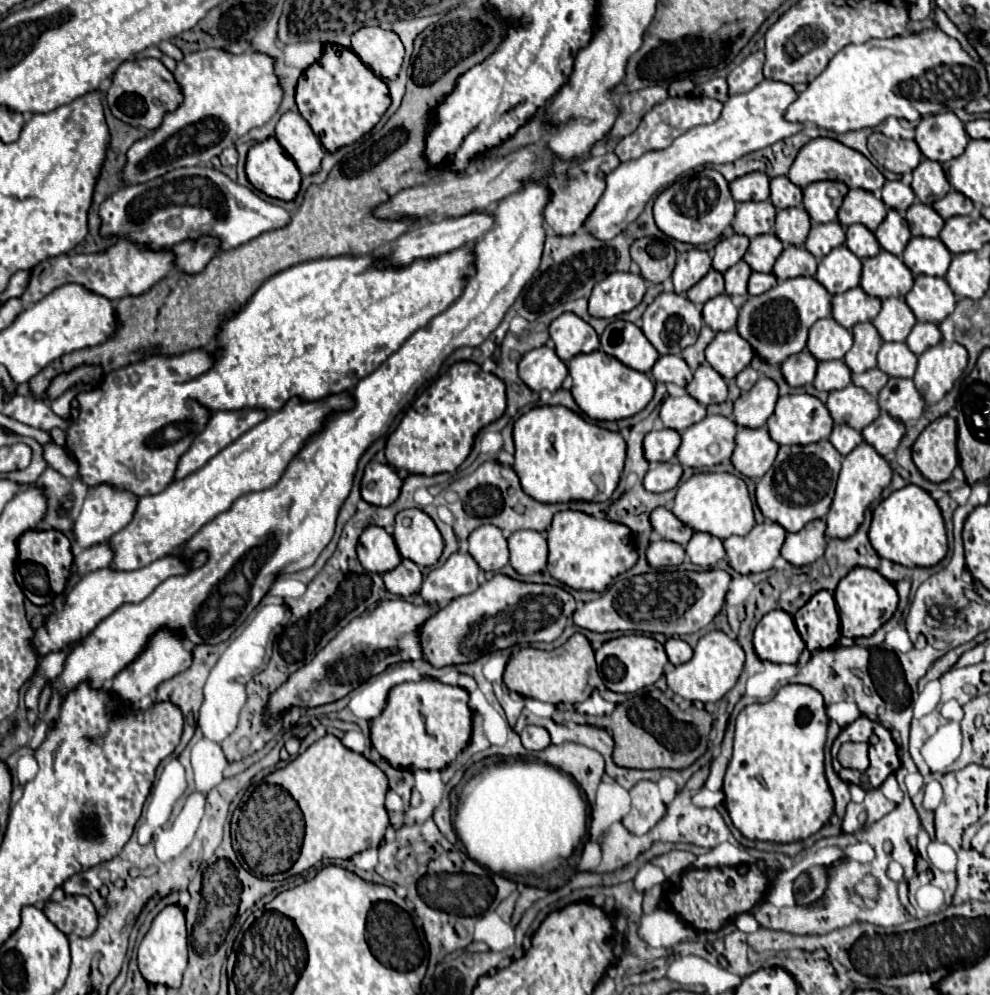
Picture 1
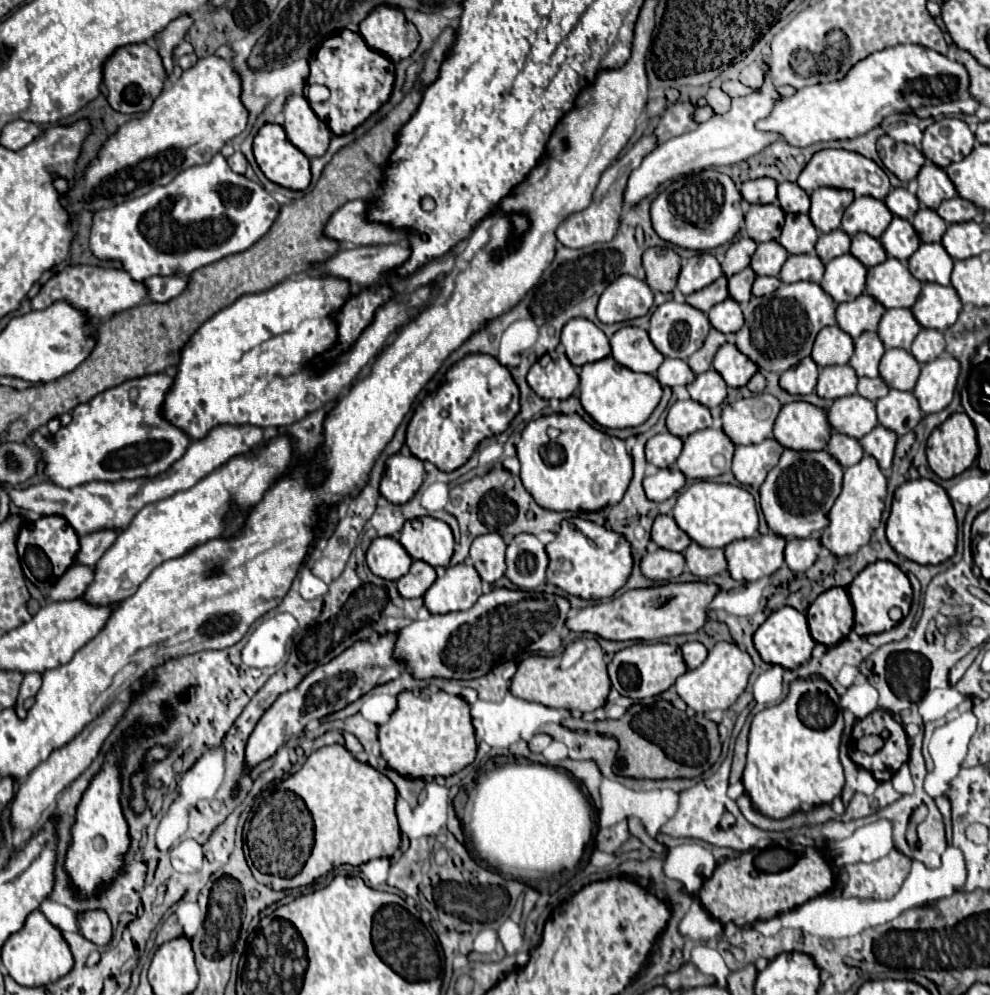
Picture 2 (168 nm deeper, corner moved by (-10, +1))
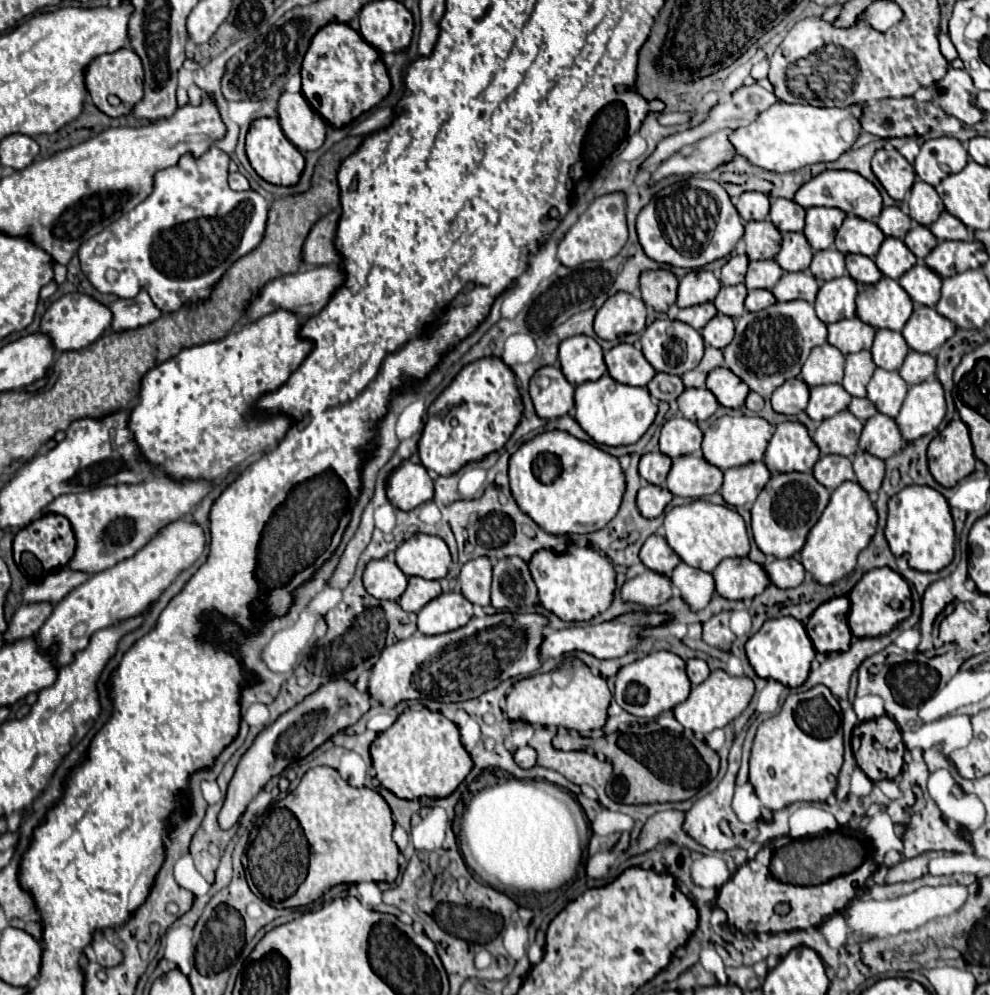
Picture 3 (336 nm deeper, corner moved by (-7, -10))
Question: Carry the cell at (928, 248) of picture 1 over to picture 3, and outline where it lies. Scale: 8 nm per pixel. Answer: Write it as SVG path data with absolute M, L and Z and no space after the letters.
M917 262L909 272L905 272L899 278L899 286L917 304L933 308L939 302L941 278L933 270L929 270L923 262Z

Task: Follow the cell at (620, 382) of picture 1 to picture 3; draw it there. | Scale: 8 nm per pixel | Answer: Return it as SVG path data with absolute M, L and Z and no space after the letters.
M603 374L595 382L583 382L575 388L575 420L597 442L605 446L629 446L635 444L647 428L653 424L657 404L651 400L645 388L635 388L615 382L609 374Z

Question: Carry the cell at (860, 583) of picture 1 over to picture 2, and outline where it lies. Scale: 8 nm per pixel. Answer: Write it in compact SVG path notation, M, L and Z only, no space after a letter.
M876 561L858 573L858 577L854 577L854 581L848 585L848 595L854 607L854 631L858 635L874 635L892 629L896 623L888 617L888 611L892 607L900 607L902 613L908 615L912 603L912 587L908 577L890 561Z

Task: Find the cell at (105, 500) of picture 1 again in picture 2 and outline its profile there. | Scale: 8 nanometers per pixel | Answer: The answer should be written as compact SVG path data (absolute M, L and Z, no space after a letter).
M102 529L80 537L80 553L76 557L76 563L82 565L96 565L98 559L106 553L106 549L116 541L118 531L116 529Z

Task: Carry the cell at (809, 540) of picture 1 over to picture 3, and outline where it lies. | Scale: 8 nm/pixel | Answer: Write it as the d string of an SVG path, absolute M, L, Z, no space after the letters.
M793 558L773 560L773 562L765 564L763 568L765 568L767 576L769 576L769 582L775 584L777 588L795 588L805 578L803 566L797 560L793 560Z

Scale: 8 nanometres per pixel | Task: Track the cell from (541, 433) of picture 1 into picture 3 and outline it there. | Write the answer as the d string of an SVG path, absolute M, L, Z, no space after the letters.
M543 432L509 458L509 486L517 506L547 534L591 534L619 510L625 476L619 460L567 432Z

